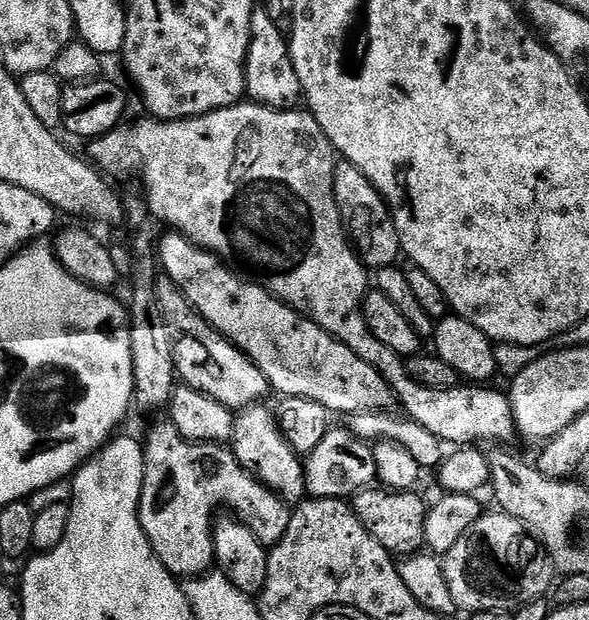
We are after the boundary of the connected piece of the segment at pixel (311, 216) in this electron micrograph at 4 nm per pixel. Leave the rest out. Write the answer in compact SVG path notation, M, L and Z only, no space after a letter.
M240 100L233 106L226 106L196 118L161 122L158 118L143 116L140 122L135 122L132 126L127 125L120 124L107 134L102 134L100 138L90 139L88 146L91 147L88 148L88 155L86 154L86 157L104 175L110 176L112 179L131 178L134 174L139 174L140 180L143 181L144 191L142 190L142 193L145 195L147 209L150 210L152 219L156 223L162 224L164 222L167 228L170 228L174 233L182 234L183 237L189 239L192 246L200 246L201 249L209 250L212 254L216 254L221 261L234 267L244 279L254 282L257 286L262 286L263 289L268 290L272 296L284 302L292 310L303 315L309 321L316 322L324 332L332 334L338 342L345 344L353 352L357 352L357 356L361 356L361 360L365 360L365 364L375 368L379 375L387 381L389 388L396 396L401 410L403 406L402 413L406 417L413 419L417 424L421 424L421 428L429 428L429 432L433 432L433 436L437 436L444 444L483 444L479 442L495 441L499 441L495 443L507 444L503 442L516 437L511 400L506 393L498 394L497 391L487 390L491 388L484 388L479 384L456 384L437 390L425 388L409 377L404 359L400 358L398 354L394 354L389 348L385 348L385 344L381 344L381 340L377 340L377 336L373 336L369 332L369 328L363 319L362 308L363 298L369 289L369 274L358 253L353 249L352 243L343 229L343 223L337 220L337 211L335 209L336 153L335 149L331 147L331 142L325 136L325 132L321 132L321 124L317 124L317 120L310 112L304 112L299 108L271 110L267 106L260 106L258 102Z

